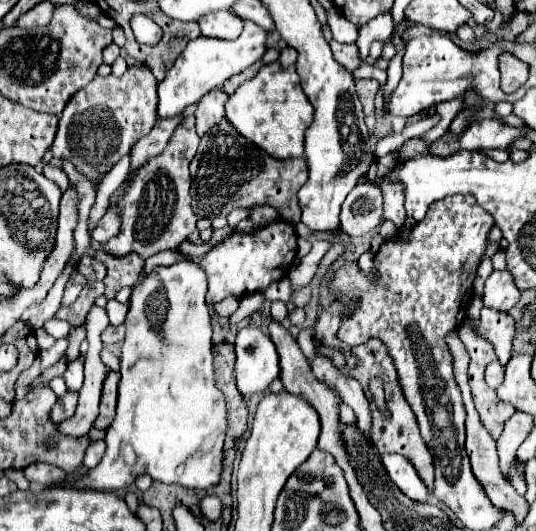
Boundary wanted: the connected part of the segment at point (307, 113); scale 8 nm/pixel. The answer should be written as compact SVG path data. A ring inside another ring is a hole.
M281 62L265 64L253 80L243 82L233 96L225 102L225 118L241 136L257 144L273 158L299 158L303 156L305 130L313 122L313 106L301 90L295 64L281 68Z

